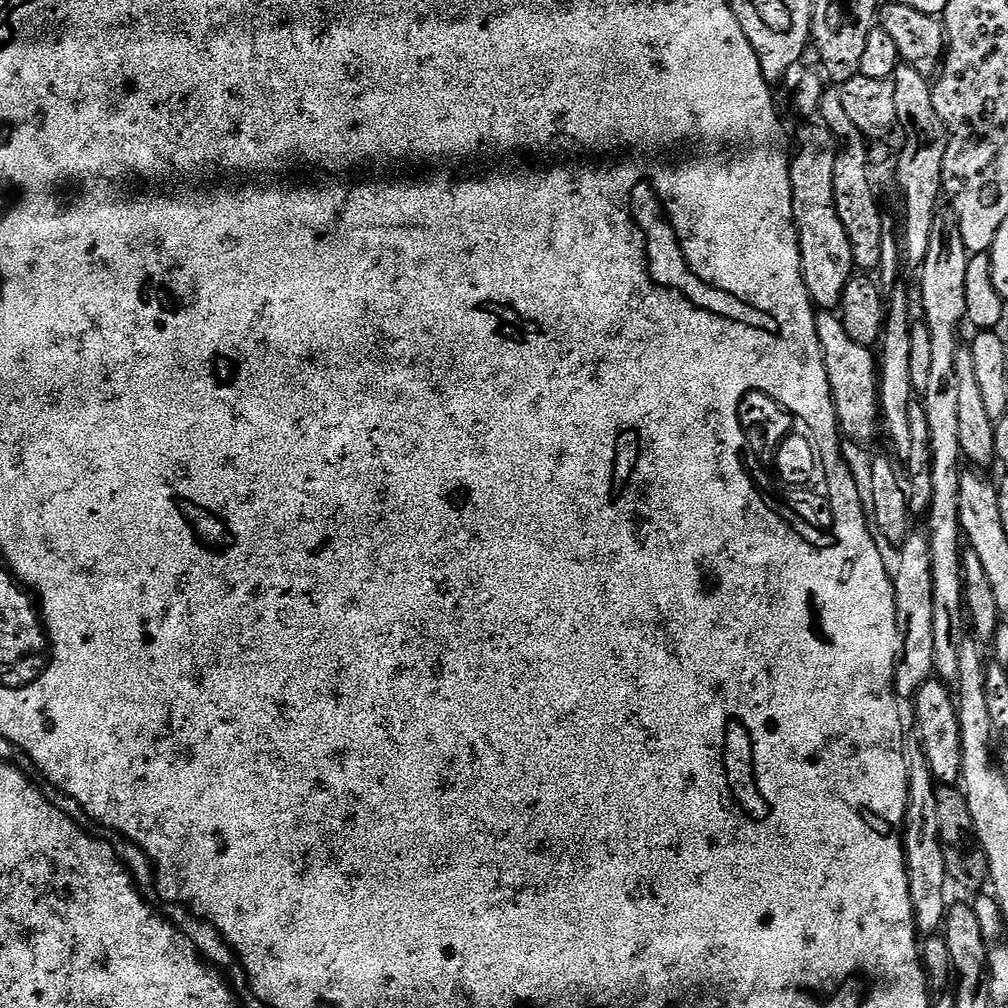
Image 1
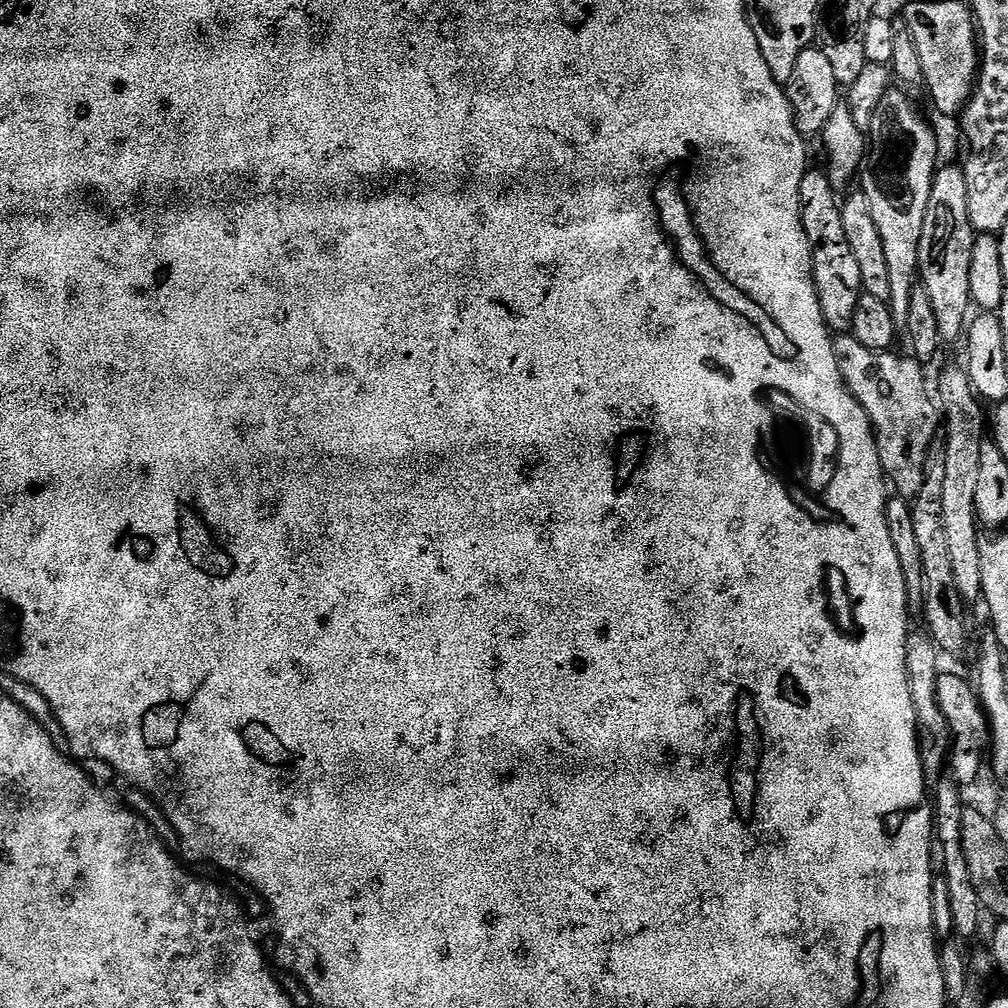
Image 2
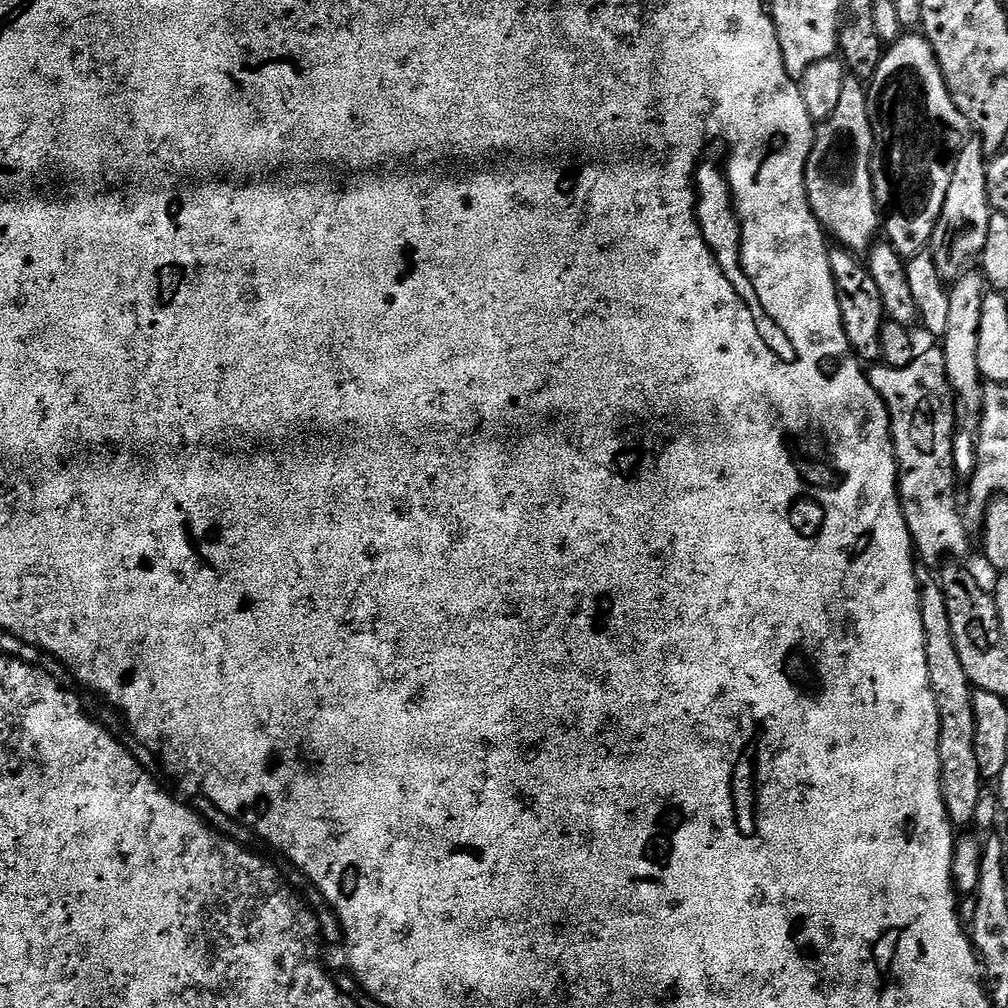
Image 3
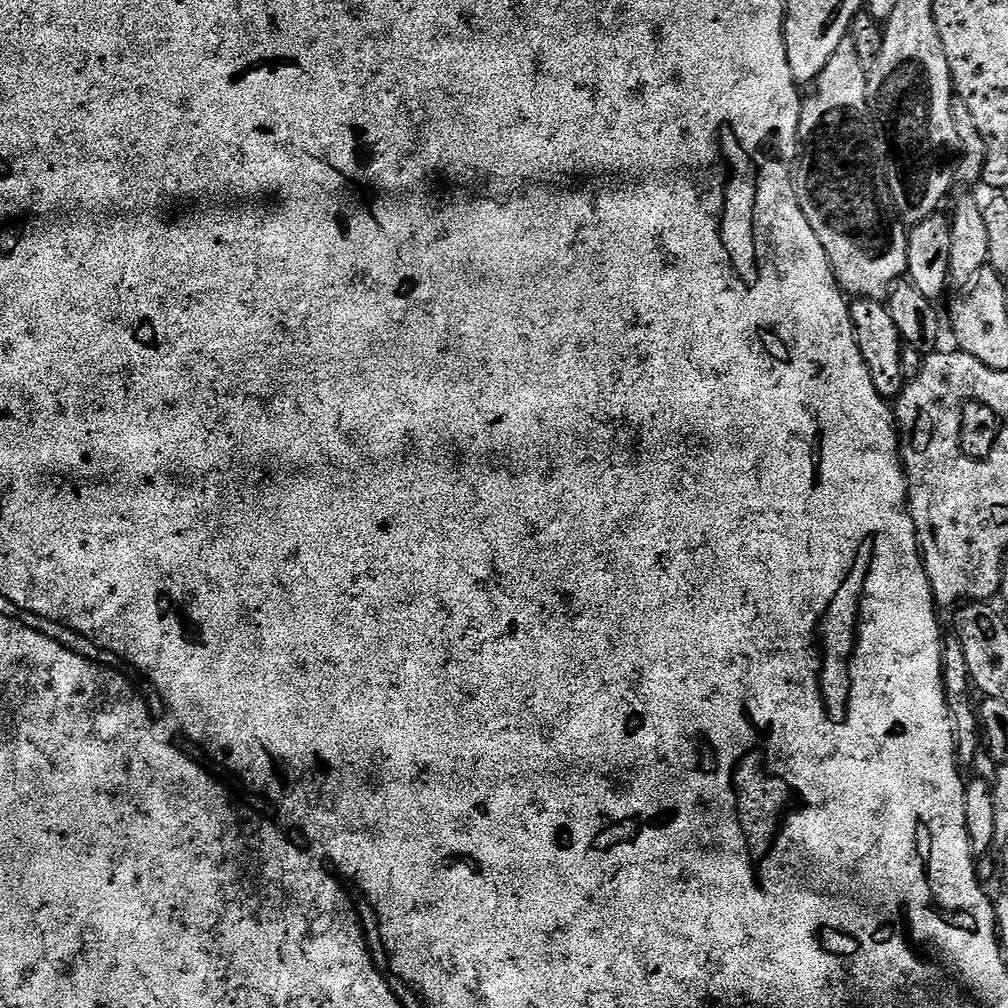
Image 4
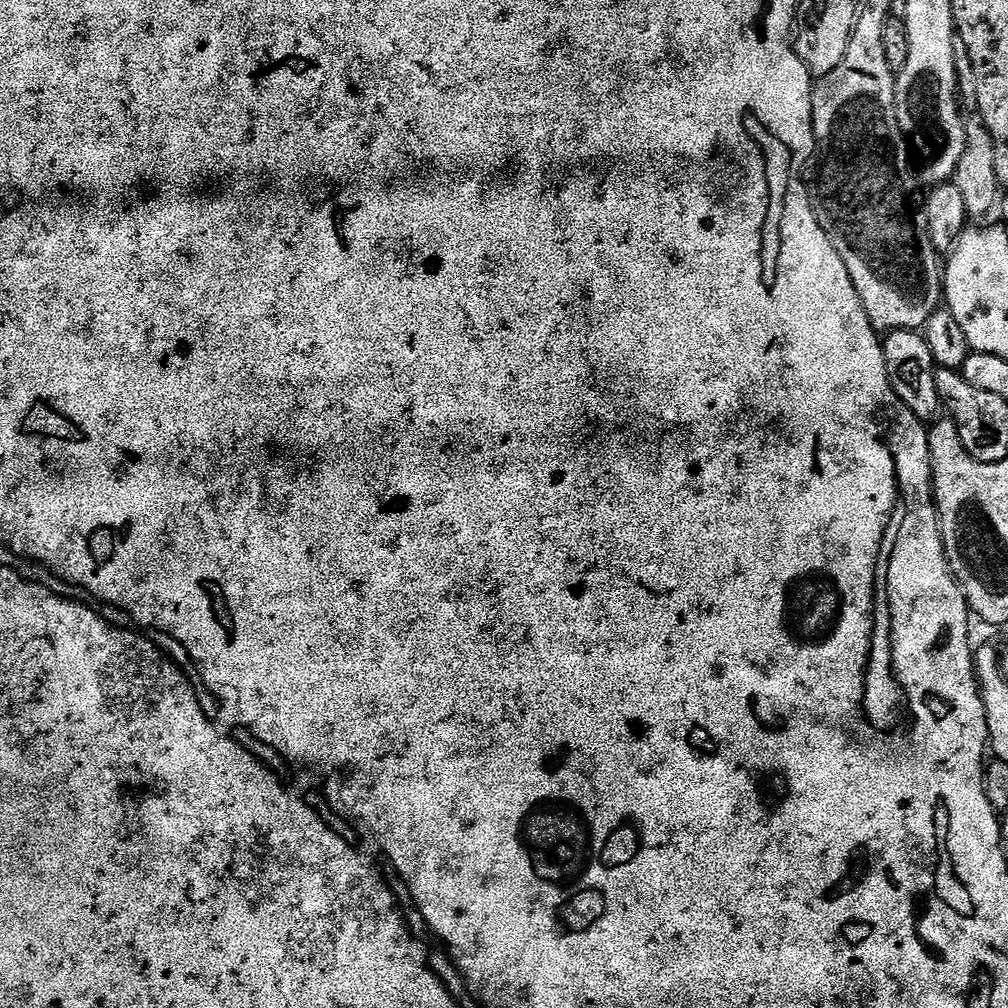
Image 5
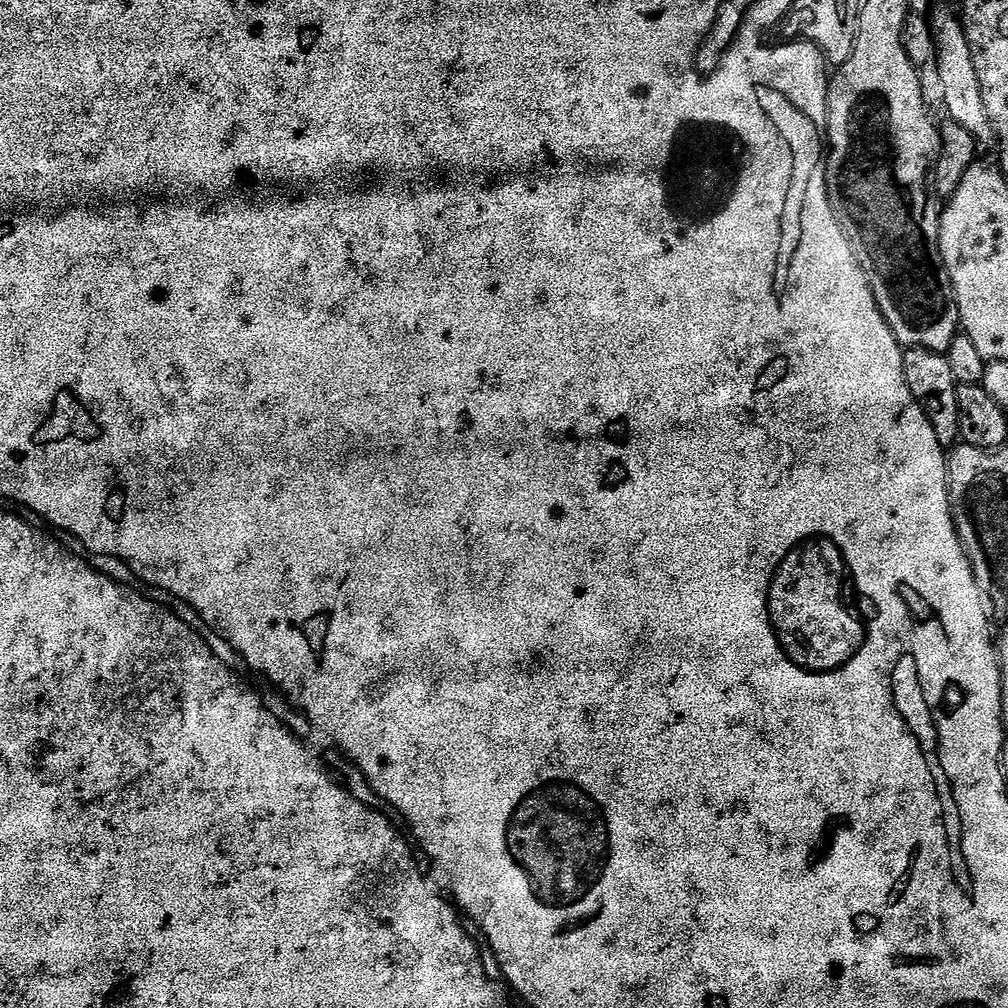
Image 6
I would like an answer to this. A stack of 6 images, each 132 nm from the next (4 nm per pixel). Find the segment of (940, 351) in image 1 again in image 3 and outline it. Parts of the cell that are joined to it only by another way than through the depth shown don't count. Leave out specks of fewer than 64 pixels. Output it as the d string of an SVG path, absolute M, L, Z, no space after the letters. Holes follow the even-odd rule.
M972 134L965 144L963 141L950 190L946 193L946 200L933 230L930 253L936 260L938 274L945 282L955 282L961 274L969 271L986 246L986 234L990 230L990 218L994 209L986 190L988 165L984 151L986 145L979 135Z

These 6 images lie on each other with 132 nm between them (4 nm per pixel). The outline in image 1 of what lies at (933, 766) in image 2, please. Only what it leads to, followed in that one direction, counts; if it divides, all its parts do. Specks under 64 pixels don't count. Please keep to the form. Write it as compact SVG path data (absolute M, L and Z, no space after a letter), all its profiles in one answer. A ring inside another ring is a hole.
M909 531L898 545L896 568L892 572L892 585L896 599L898 626L902 638L900 658L896 662L896 698L901 702L915 701L916 691L934 672L934 584L930 570L930 542L923 531ZM923 751L908 752L908 809L904 819L904 861L908 867L912 917L921 933L936 934L945 923L950 900L944 897L944 887L950 884L946 858L942 858L940 815L938 814L938 781L932 776L928 759Z

